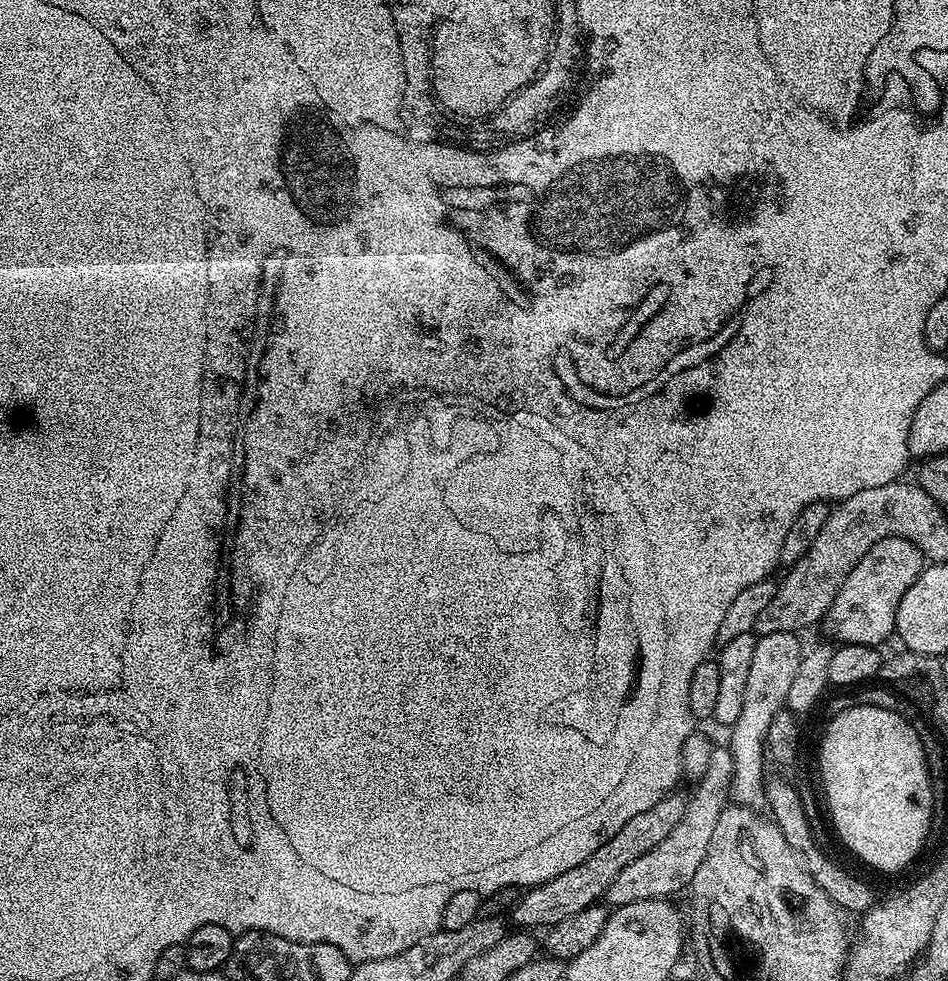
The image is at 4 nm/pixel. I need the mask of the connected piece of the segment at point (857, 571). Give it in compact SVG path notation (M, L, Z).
M901 536L882 538L860 559L858 566L842 582L834 602L828 607L826 625L840 644L883 645L883 640L896 630L896 611L902 594L914 586L924 571L926 561L922 553Z

